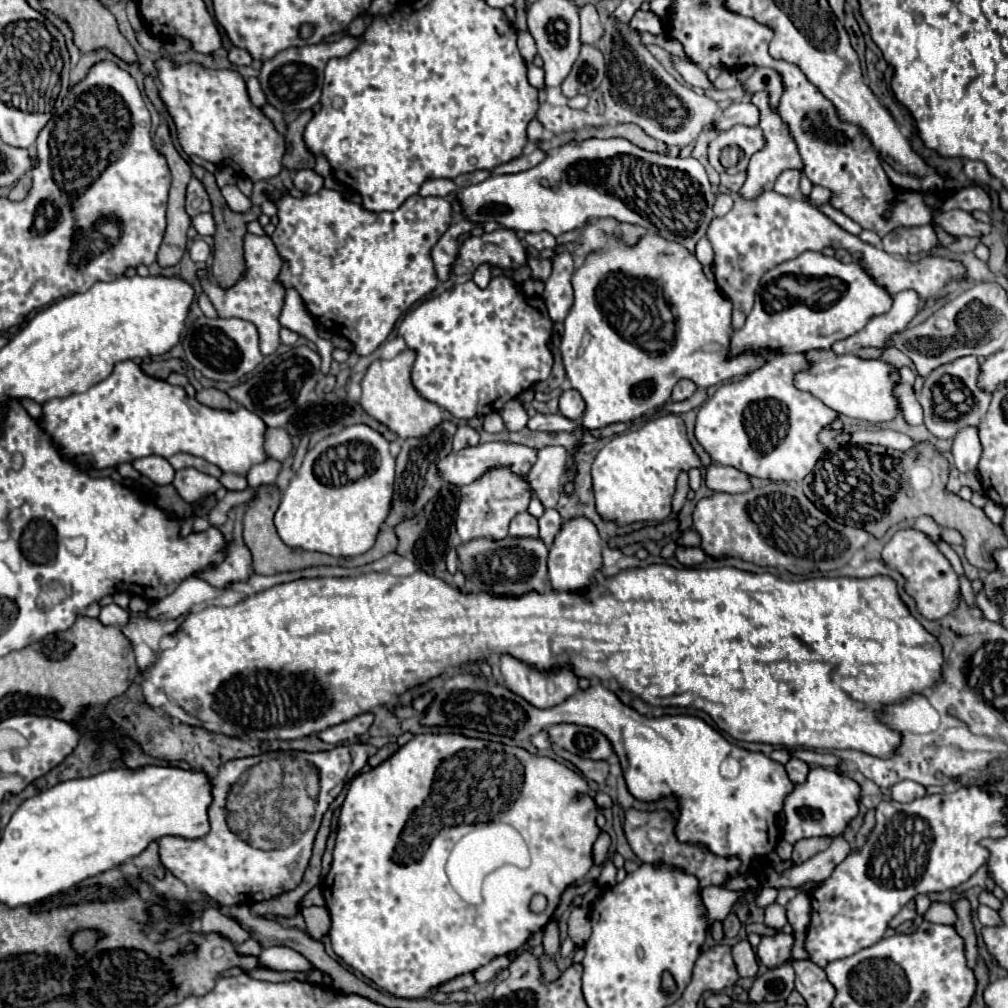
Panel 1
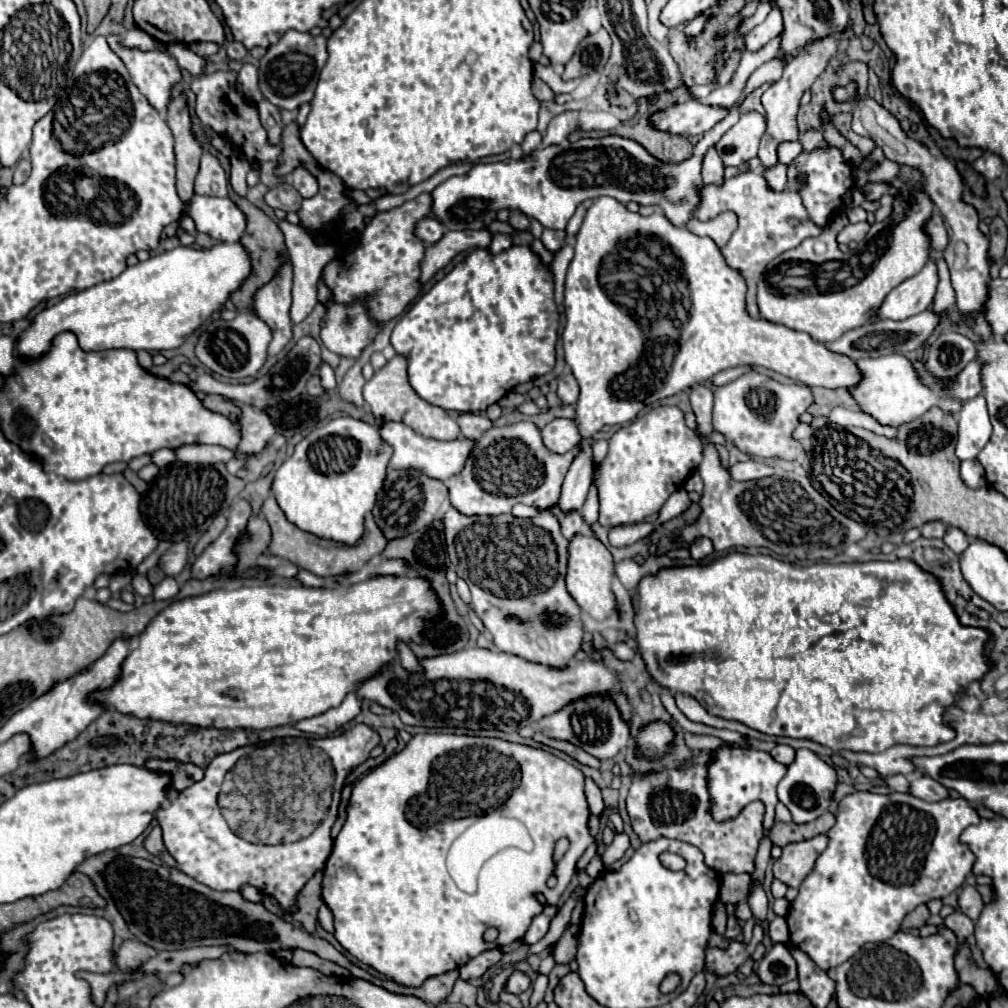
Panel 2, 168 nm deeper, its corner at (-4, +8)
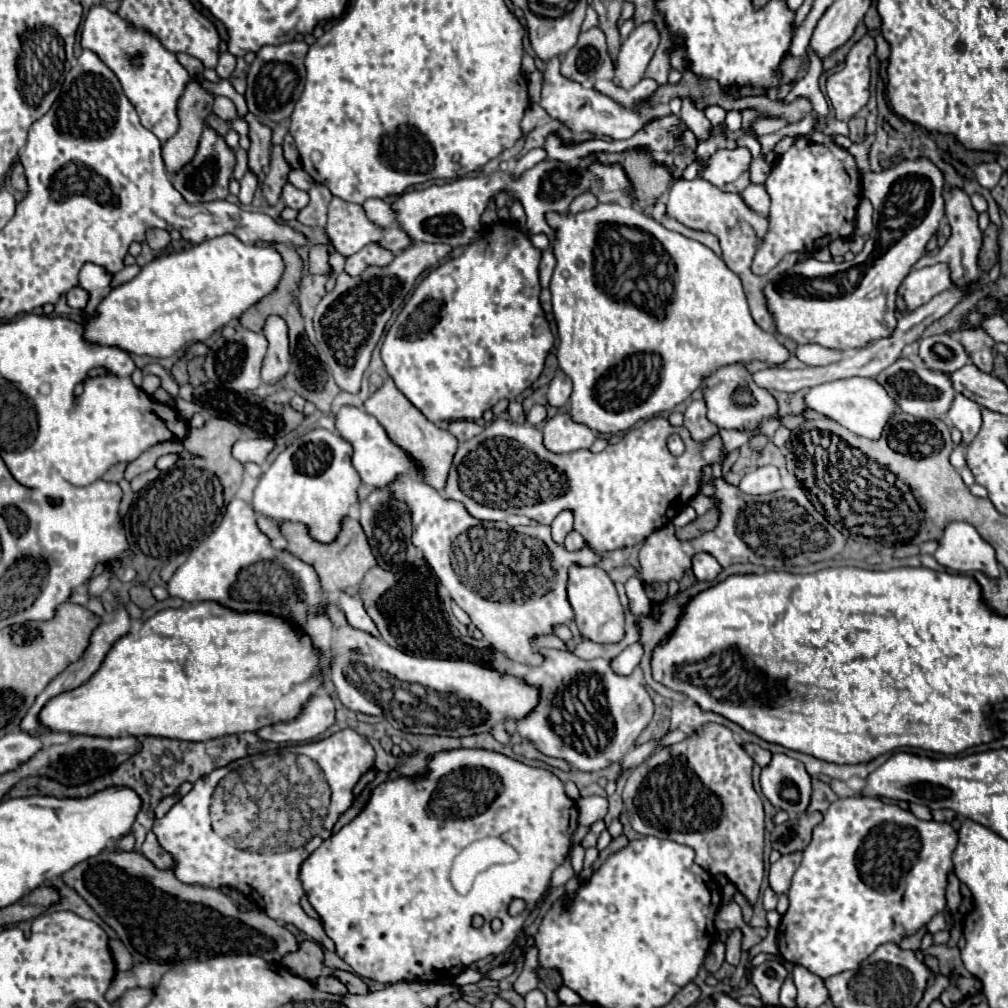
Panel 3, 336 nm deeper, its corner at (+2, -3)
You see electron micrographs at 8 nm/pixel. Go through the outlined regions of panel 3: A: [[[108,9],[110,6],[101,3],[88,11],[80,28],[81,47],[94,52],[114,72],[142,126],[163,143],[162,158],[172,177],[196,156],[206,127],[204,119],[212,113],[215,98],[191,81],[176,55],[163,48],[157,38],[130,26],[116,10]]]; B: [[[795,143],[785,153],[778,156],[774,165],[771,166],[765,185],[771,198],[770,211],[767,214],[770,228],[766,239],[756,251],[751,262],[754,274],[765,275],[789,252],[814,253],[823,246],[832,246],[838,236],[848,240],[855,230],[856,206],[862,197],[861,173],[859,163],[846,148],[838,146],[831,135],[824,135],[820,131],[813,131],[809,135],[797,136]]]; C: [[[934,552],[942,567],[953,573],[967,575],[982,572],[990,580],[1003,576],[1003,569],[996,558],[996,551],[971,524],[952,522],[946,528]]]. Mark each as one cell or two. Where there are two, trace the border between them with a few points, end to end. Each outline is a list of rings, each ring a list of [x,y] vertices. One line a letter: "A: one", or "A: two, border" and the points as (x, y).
A: two, border (190, 81), (183, 89), (176, 104), (177, 129), (163, 143)
B: one
C: one

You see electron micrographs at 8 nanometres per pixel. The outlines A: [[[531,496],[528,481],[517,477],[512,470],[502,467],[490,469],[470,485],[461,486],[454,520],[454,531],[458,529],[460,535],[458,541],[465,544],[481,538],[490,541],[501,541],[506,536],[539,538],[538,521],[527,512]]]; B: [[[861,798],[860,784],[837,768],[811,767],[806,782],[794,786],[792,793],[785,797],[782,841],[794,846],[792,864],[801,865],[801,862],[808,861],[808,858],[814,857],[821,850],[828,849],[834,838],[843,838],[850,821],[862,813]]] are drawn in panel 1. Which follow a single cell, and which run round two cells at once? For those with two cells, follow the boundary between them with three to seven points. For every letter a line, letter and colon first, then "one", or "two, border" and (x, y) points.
A: two, border (526, 512), (520, 512), (509, 523), (509, 535)
B: two, border (833, 839), (827, 836), (810, 836), (800, 838), (793, 844)

